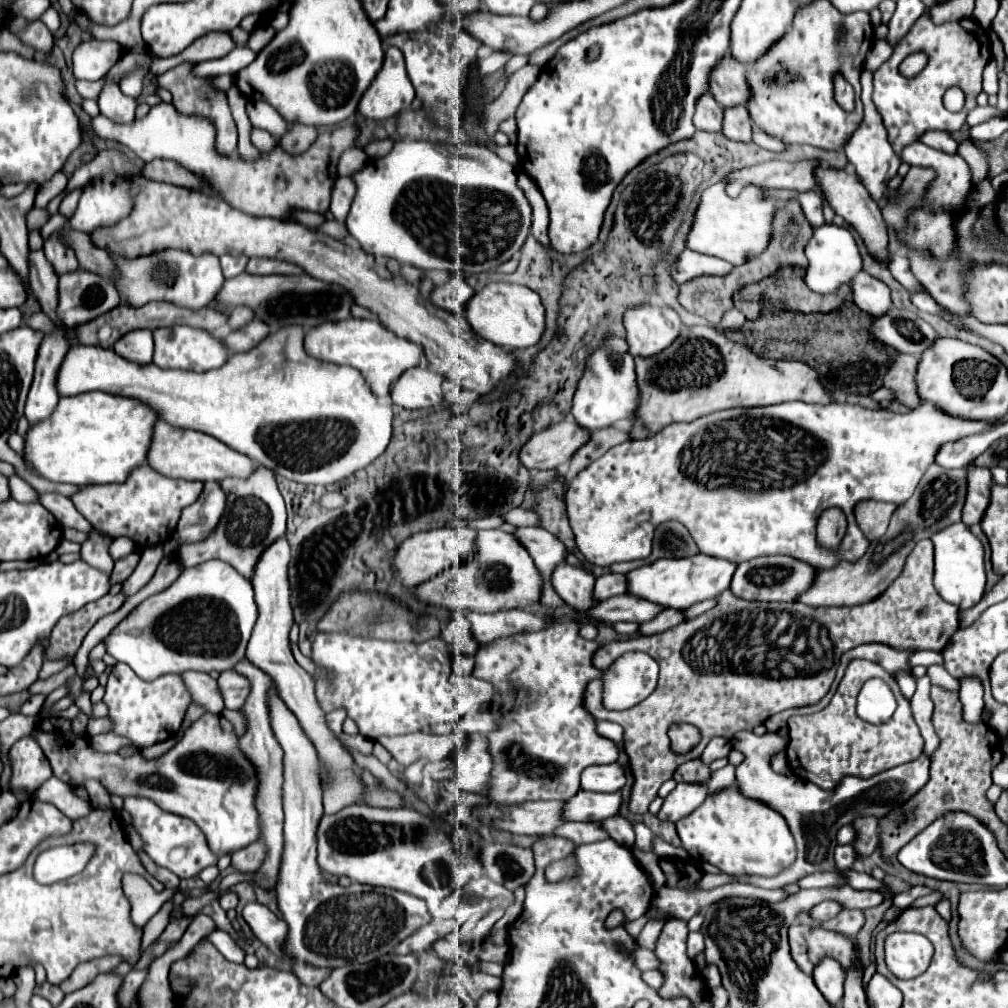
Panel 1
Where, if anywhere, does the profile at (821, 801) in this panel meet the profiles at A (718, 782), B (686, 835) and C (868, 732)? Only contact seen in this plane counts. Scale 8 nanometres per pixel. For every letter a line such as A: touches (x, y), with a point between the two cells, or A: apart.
A: touches (735, 776)
B: touches (787, 826)
C: touches (853, 774)

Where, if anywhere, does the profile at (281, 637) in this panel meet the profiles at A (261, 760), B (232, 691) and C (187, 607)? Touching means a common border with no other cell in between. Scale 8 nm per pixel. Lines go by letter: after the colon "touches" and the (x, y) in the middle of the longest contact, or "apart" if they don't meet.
A: touches (261, 669)
B: apart
C: touches (256, 616)

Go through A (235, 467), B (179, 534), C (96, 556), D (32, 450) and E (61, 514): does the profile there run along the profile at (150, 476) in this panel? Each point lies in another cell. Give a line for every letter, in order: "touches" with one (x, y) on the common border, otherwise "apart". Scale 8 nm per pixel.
A: touches (172, 477)
B: touches (181, 513)
C: touches (103, 532)
D: touches (114, 482)
E: touches (80, 513)

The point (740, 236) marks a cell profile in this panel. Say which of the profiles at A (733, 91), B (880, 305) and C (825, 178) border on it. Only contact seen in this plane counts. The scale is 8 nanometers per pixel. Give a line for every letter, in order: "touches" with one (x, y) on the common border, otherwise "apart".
A: apart
B: apart
C: apart

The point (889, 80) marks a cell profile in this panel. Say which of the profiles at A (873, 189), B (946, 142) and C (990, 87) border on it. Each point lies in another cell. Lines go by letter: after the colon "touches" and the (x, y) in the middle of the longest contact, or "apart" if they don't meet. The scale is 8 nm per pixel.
A: touches (882, 119)
B: touches (934, 130)
C: touches (982, 74)

